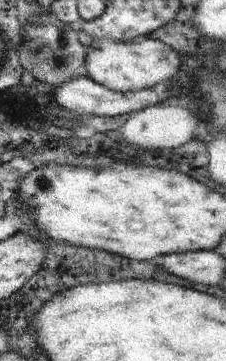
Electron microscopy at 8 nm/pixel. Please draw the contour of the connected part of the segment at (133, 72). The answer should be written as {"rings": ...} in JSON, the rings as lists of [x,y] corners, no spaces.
{"rings":[[[102,37],[94,46],[88,47],[82,66],[86,69],[86,76],[95,83],[105,86],[108,90],[125,93],[151,89],[158,82],[170,80],[178,72],[182,58],[184,56],[178,51],[158,39],[143,37],[136,43],[128,43]]]}

